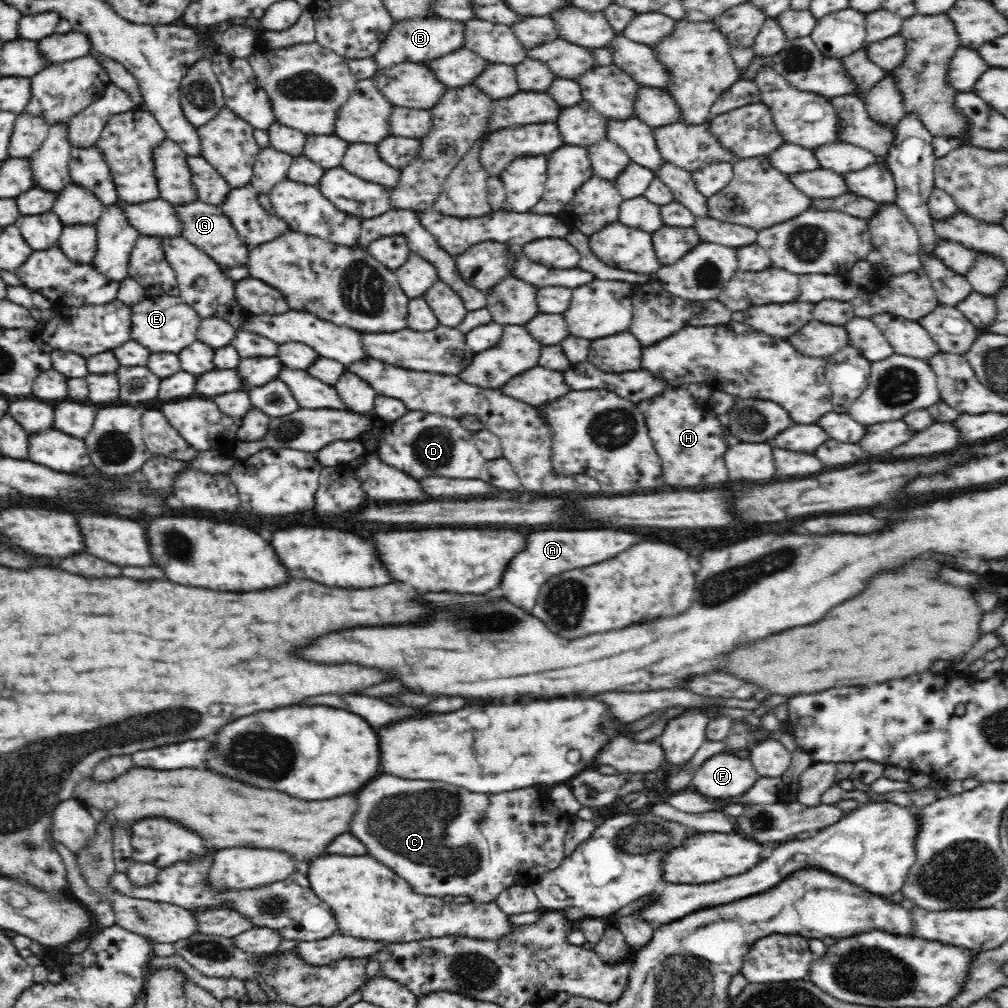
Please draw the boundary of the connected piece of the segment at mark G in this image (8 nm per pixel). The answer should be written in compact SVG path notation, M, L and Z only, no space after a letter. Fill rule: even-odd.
M196 200L188 205L174 205L174 211L180 219L181 237L188 240L196 248L204 251L224 273L224 277L228 277L233 281L242 280L250 277L248 273L248 252L250 247L242 243L237 236L237 230L230 224L230 219L218 209L216 205L207 204Z

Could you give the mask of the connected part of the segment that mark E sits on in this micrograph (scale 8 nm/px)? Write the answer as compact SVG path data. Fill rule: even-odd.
M160 295L159 297L146 298L134 304L130 312L130 339L140 343L150 351L150 354L179 352L197 340L197 332L201 316L180 296Z

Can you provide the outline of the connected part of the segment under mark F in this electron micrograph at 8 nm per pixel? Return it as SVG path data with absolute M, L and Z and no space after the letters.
M726 753L709 757L693 776L691 789L710 800L740 798L760 777L748 759Z

